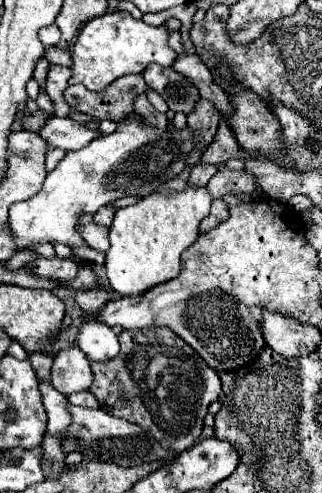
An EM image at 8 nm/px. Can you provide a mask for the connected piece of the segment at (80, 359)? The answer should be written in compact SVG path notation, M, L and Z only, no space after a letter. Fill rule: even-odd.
M77 345L61 349L51 367L51 385L57 387L57 391L71 395L75 391L85 391L91 387L93 373L91 373L91 361L83 351L79 351Z

